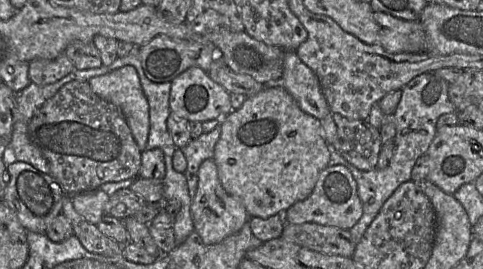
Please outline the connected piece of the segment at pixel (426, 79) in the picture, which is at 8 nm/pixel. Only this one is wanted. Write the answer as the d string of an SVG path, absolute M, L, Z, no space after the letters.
M426 72L413 78L403 89L402 97L394 113L396 119L395 152L388 166L371 171L359 170L344 159L333 144L328 144L331 154L330 165L345 166L357 183L357 192L363 207L360 220L349 230L357 245L365 231L376 218L386 200L403 183L411 180L411 173L416 161L427 151L437 133L437 121L443 114L456 113L454 104L448 95L449 84L433 72Z

